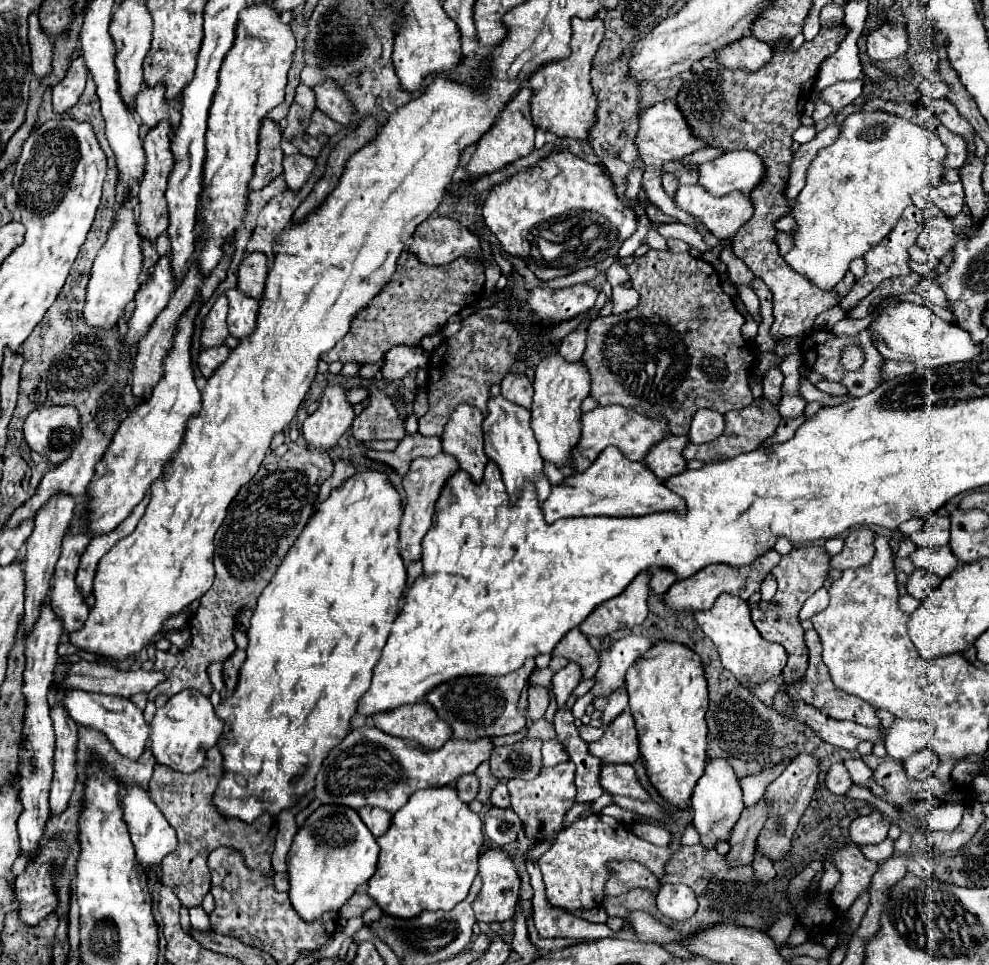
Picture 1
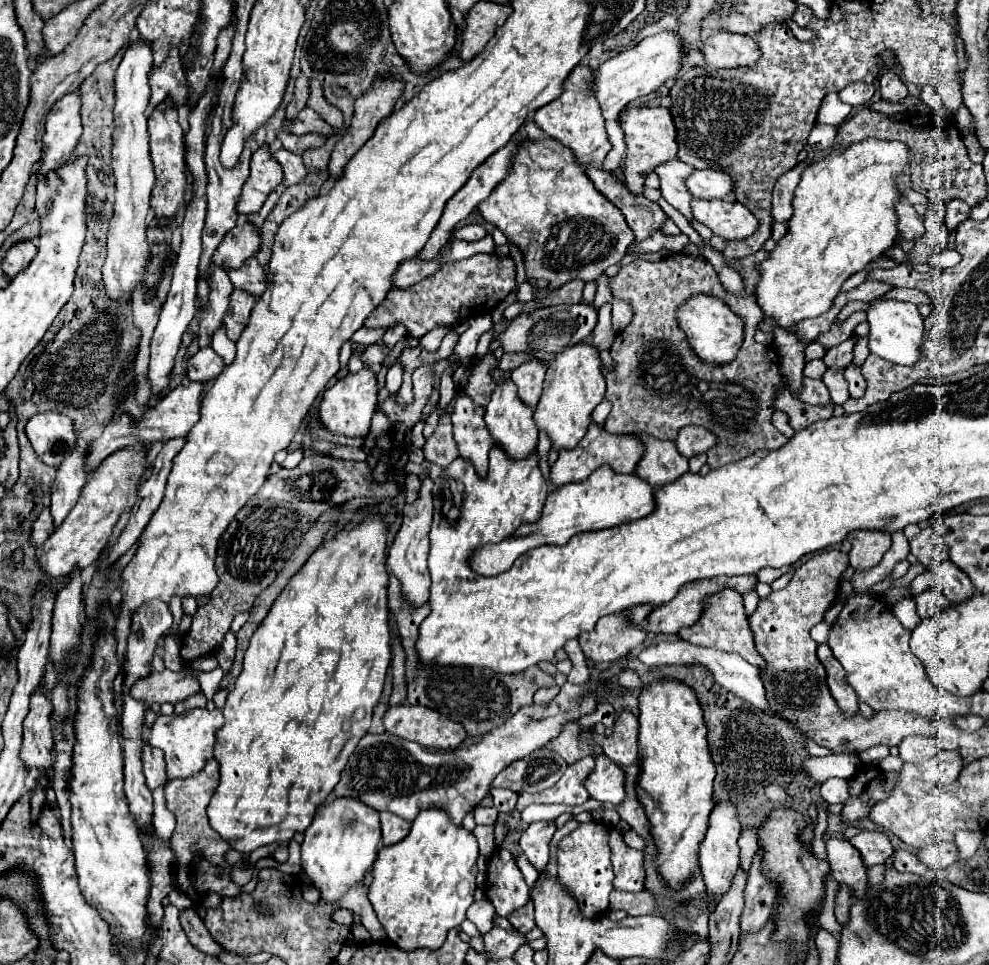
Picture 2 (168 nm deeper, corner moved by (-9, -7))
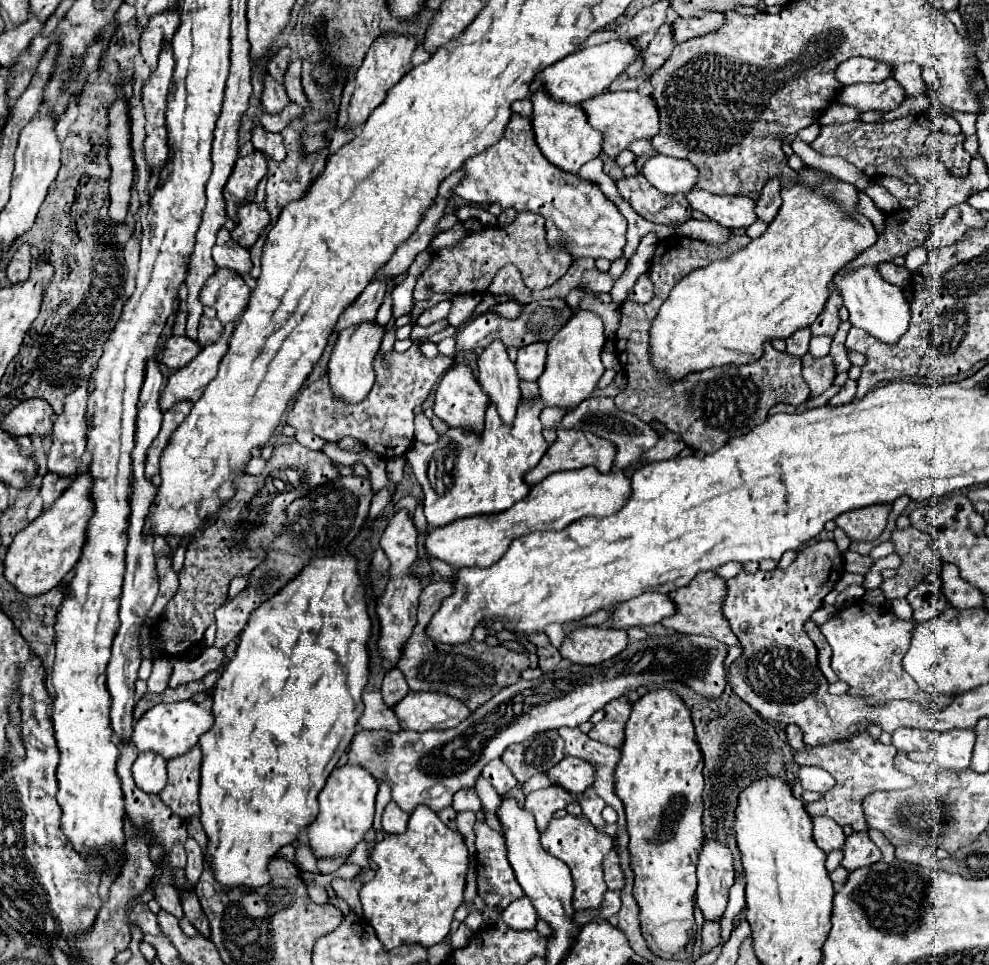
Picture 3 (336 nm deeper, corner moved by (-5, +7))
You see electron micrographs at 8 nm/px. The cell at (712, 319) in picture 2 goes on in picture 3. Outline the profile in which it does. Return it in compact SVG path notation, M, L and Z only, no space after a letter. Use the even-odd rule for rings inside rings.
M829 174L815 186L785 186L781 190L781 198L783 204L779 214L769 224L765 234L761 234L757 240L751 240L749 246L735 252L731 258L711 262L707 268L687 274L659 308L659 314L649 330L651 362L659 370L665 370L673 380L713 366L747 364L763 354L761 344L765 340L785 340L791 336L791 332L811 326L829 298L829 284L835 272L863 250L873 246L879 238L873 222L857 210L859 190L837 176Z

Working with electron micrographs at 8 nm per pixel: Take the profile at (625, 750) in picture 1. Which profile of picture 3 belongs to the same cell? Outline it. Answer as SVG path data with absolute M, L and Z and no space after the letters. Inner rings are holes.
M617 698L617 700L611 700L603 710L605 710L605 718L593 726L589 736L607 746L621 748L625 742L623 732L631 714L631 704L623 698Z

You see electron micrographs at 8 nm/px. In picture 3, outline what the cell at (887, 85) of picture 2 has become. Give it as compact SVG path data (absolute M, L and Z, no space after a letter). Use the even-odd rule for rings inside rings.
M889 76L883 82L875 84L855 84L847 86L838 94L837 99L841 104L849 104L859 108L861 112L867 110L883 110L889 112L897 108L905 98L905 92L899 82L895 82L893 76Z

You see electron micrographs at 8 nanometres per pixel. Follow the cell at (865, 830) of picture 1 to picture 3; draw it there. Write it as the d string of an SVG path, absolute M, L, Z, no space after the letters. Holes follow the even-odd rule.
M853 832L851 836L847 836L843 854L845 858L841 866L845 866L851 872L861 866L871 866L881 860L881 850L875 846L875 842L869 838L867 832Z

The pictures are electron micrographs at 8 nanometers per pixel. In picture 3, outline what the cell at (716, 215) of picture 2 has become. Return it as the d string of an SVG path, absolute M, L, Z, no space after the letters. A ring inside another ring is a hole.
M691 190L687 194L687 200L693 210L699 210L721 226L733 230L747 228L757 220L755 202L747 196L719 196L707 190Z

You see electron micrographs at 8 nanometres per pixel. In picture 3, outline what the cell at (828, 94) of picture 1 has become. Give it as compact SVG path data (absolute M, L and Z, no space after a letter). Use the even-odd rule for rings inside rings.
M849 58L839 64L835 74L843 86L851 86L861 82L881 82L891 74L891 68L871 58Z

